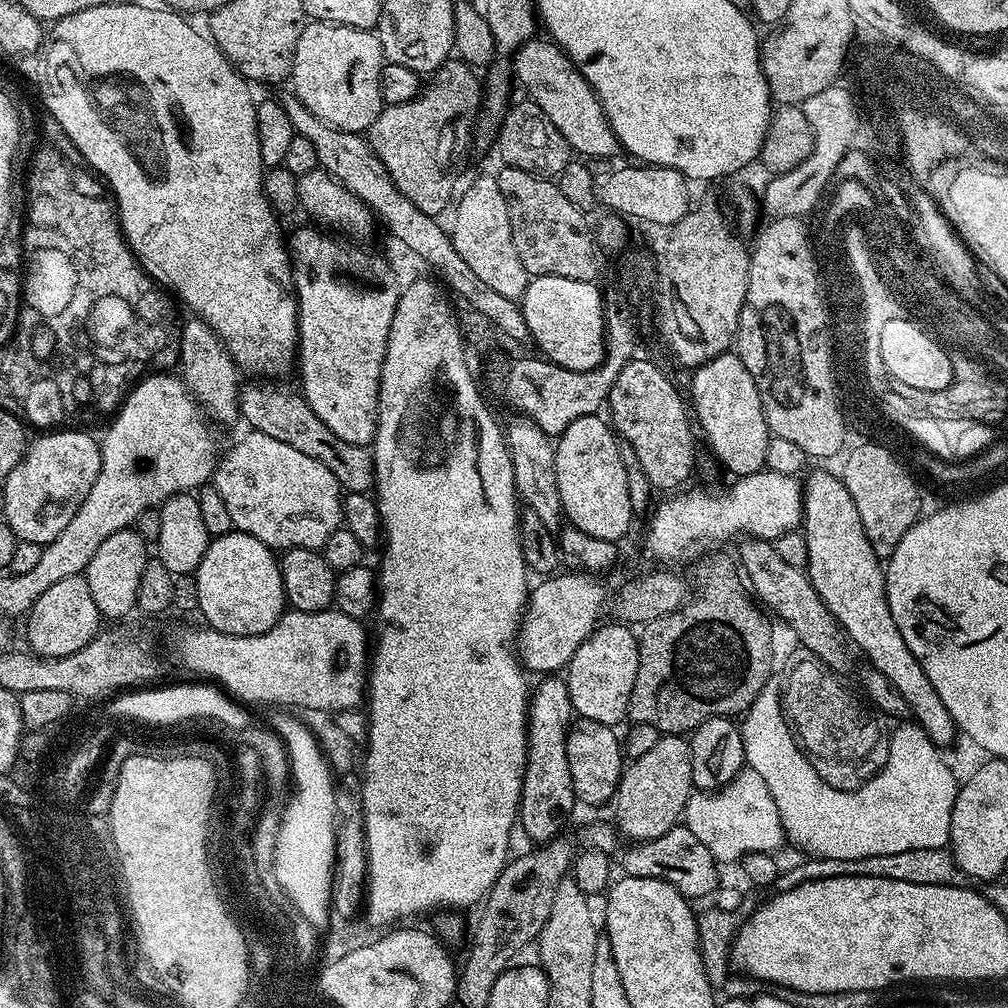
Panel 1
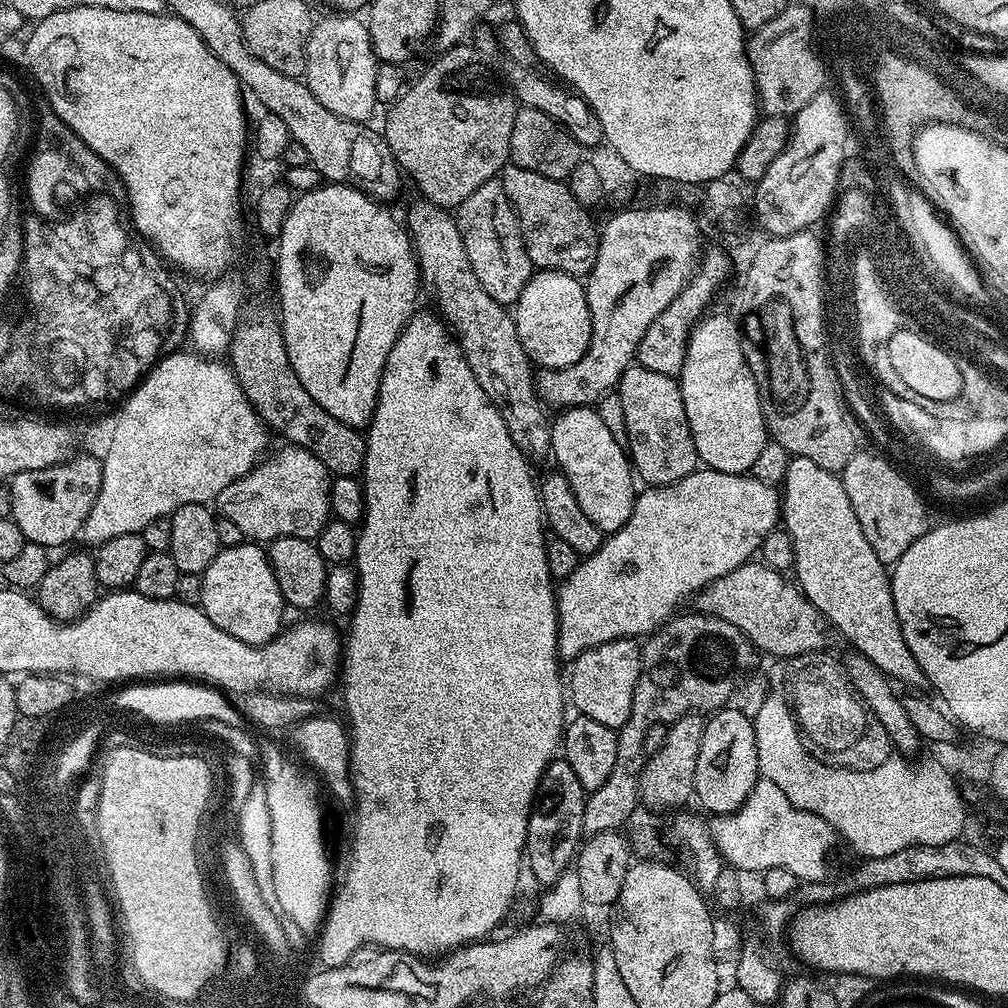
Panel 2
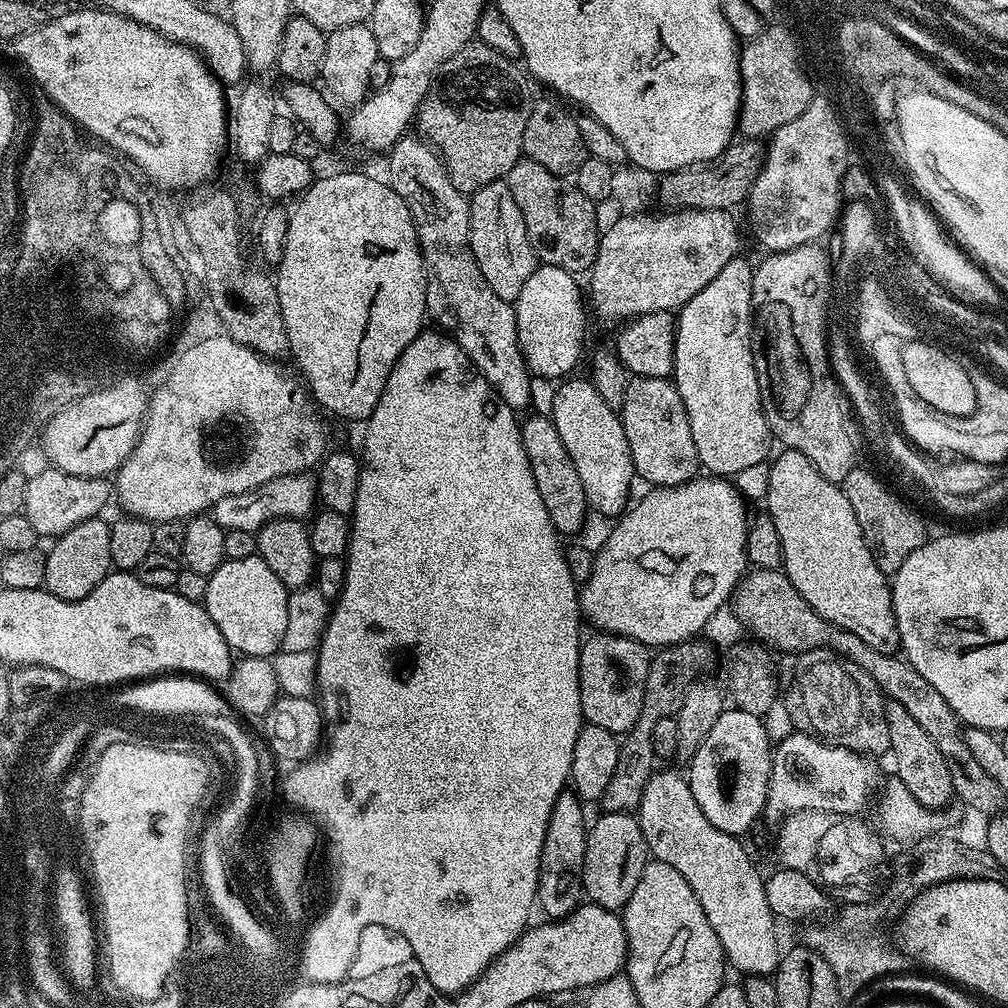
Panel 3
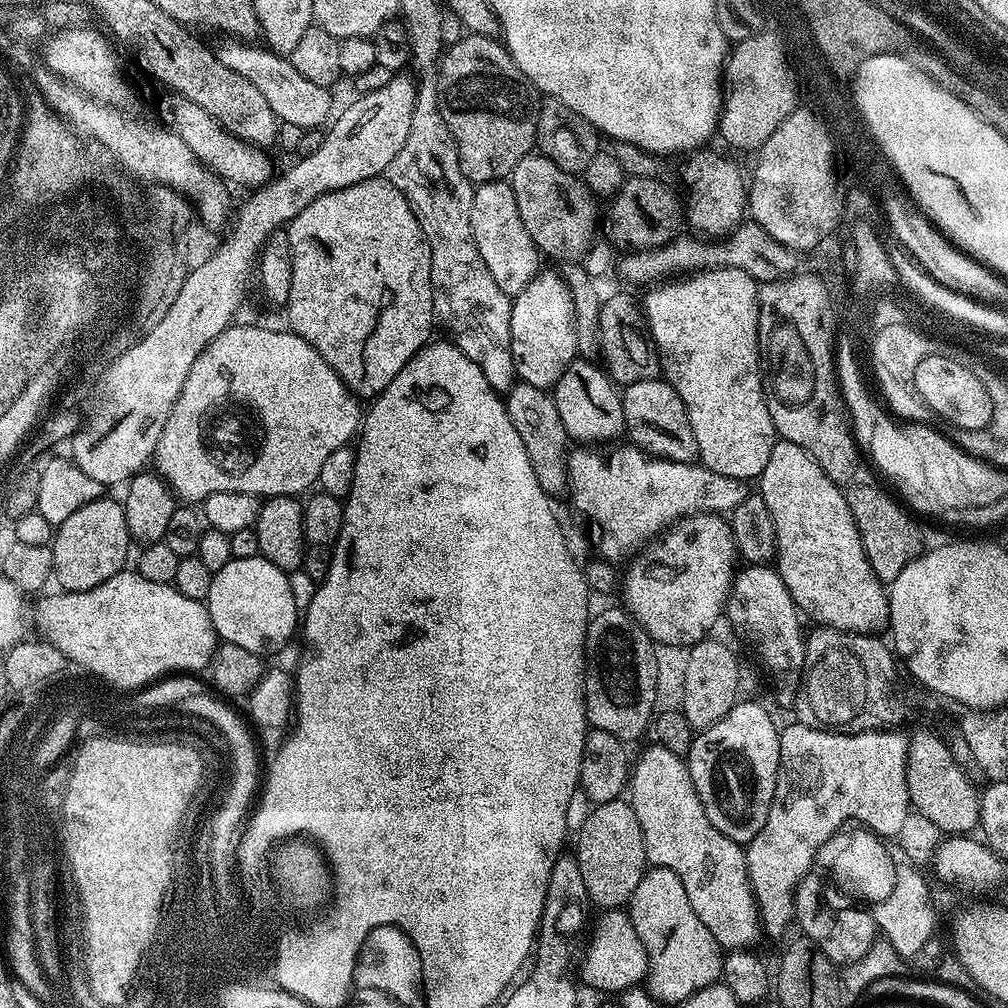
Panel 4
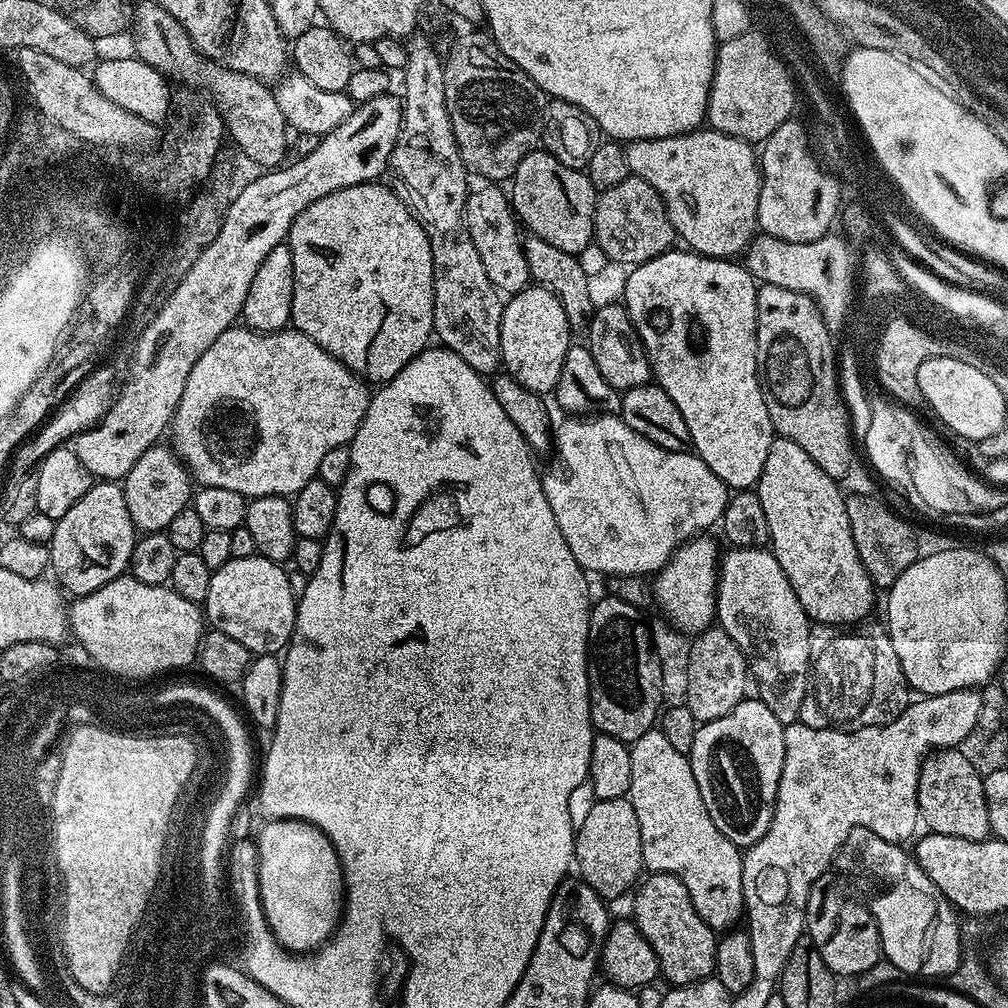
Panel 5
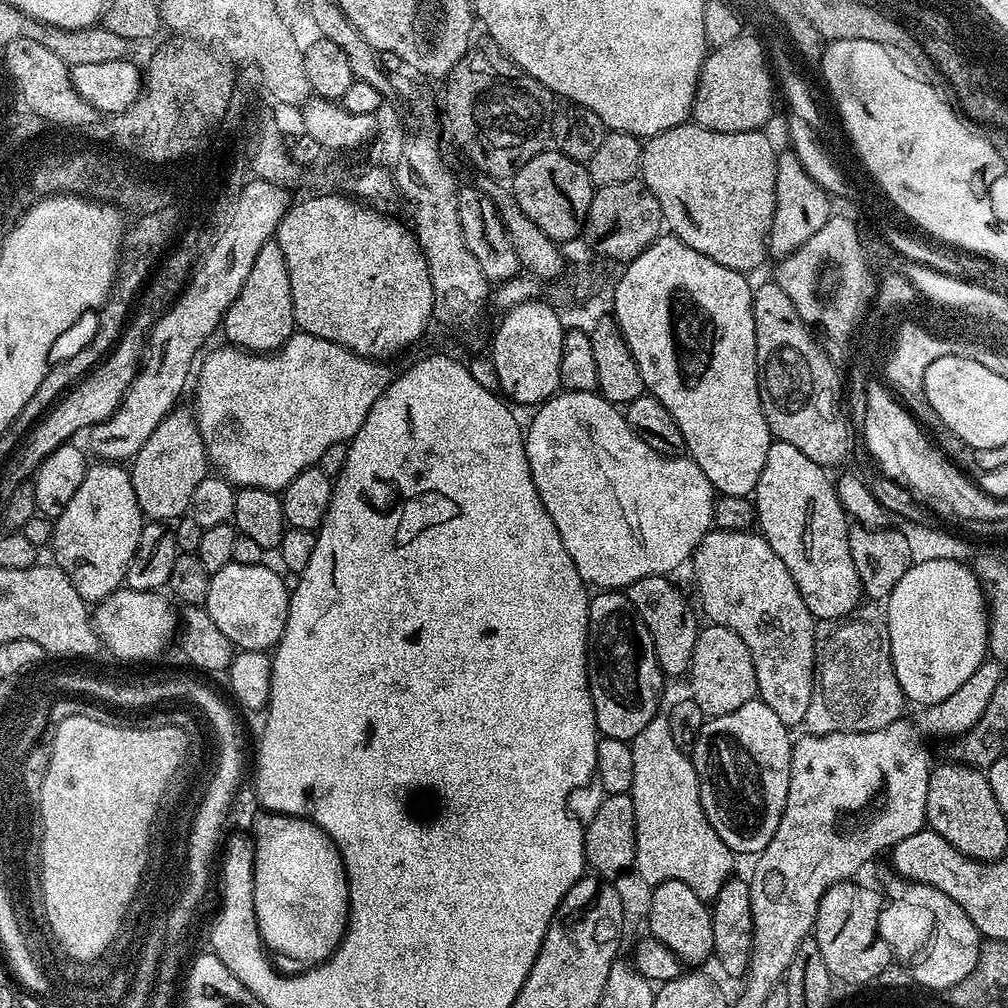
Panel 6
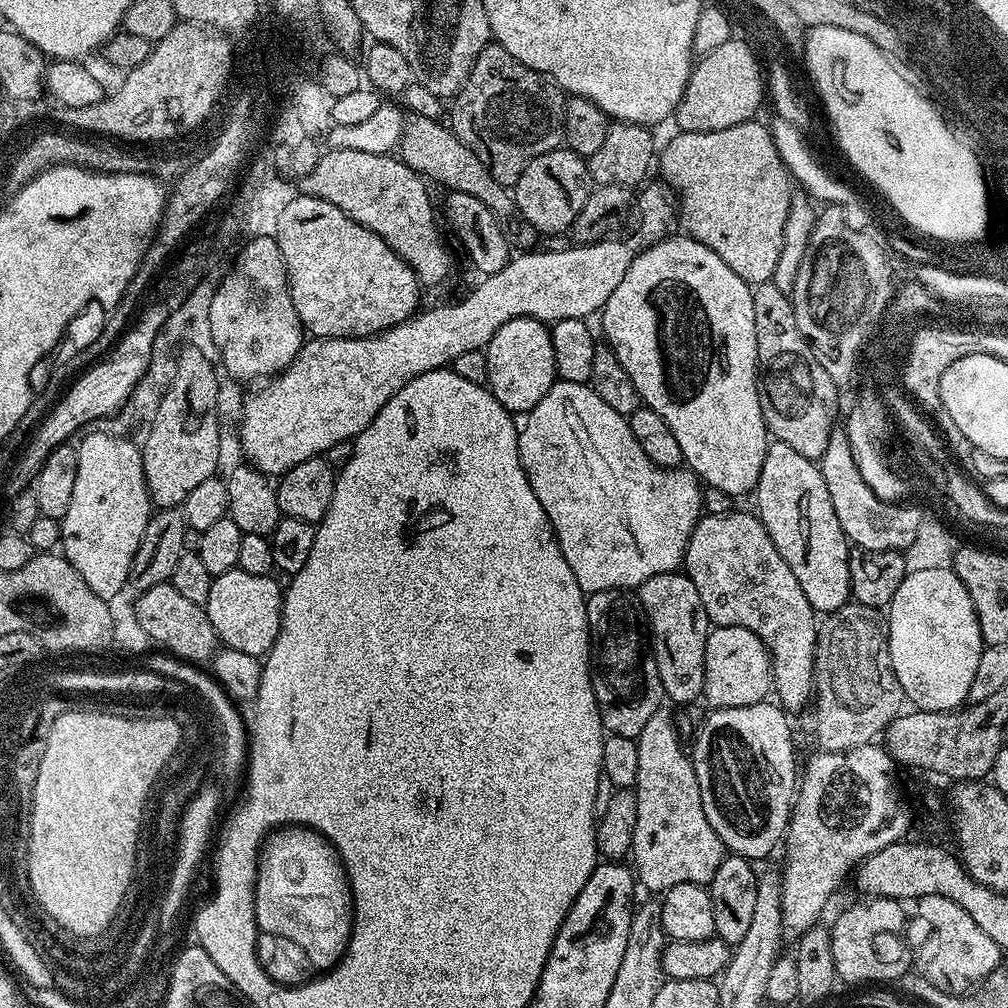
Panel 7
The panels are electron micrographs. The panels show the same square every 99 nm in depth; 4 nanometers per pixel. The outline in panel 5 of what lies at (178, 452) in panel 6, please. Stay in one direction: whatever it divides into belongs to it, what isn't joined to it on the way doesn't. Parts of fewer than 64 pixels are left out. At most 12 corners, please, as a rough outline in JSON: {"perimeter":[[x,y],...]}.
{"perimeter":[[153,444],[122,481],[141,533],[163,533],[194,495],[183,460]]}

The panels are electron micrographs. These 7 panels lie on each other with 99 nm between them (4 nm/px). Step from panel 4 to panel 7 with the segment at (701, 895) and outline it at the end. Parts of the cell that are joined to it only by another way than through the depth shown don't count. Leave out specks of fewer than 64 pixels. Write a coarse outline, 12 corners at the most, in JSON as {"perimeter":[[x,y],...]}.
{"perimeter":[[668,706],[635,742],[635,879],[711,885],[726,849]]}

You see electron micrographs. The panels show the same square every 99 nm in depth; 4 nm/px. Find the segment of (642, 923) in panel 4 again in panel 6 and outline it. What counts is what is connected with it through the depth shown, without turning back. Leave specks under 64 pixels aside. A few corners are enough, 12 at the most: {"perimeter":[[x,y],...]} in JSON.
{"perimeter":[[686,882],[651,889],[648,928],[688,966],[713,955],[709,905]]}

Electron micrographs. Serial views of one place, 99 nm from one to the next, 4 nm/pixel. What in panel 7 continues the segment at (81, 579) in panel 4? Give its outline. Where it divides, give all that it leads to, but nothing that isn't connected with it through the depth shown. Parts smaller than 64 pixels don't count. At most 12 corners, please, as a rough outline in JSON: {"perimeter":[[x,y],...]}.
{"perimeter":[[91,432],[60,521],[62,555],[121,595],[154,505],[124,436]]}

